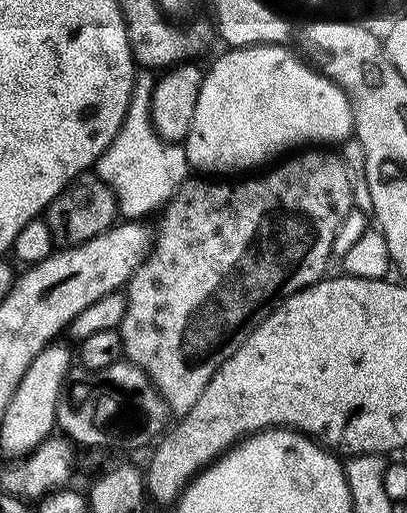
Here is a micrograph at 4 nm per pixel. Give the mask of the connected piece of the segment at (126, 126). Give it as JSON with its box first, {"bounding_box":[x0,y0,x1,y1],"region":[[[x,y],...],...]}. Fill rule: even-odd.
{"bounding_box":[94,70,190,221],"region":[[[137,70],[130,93],[128,116],[122,121],[114,141],[96,158],[94,173],[110,189],[116,198],[116,210],[125,220],[140,221],[153,211],[159,212],[170,202],[176,190],[189,178],[190,168],[183,146],[166,143],[152,124],[152,94],[157,76],[151,70]]]}

